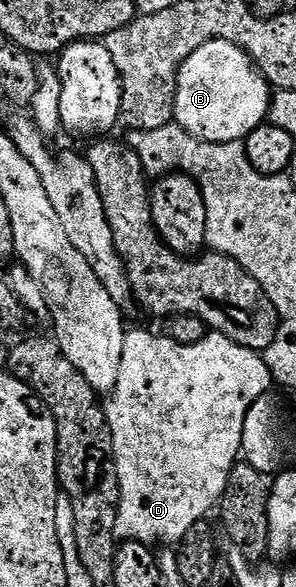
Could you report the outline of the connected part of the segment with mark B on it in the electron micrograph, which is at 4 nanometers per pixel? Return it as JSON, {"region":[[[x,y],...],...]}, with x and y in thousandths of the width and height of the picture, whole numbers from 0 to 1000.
{"region":[[[709,68],[709,75],[682,75],[655,95],[632,99],[601,123],[588,206],[669,239],[814,240],[845,225],[895,213],[905,187],[919,182],[922,158],[922,148],[828,80],[764,68]]]}

